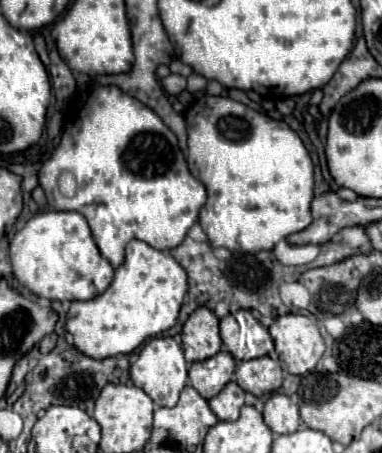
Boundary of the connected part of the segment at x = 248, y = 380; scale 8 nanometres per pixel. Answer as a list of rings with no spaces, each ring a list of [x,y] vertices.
[[[259,357],[253,361],[241,361],[235,371],[235,381],[243,391],[263,397],[281,387],[283,375],[279,361],[271,357]]]

